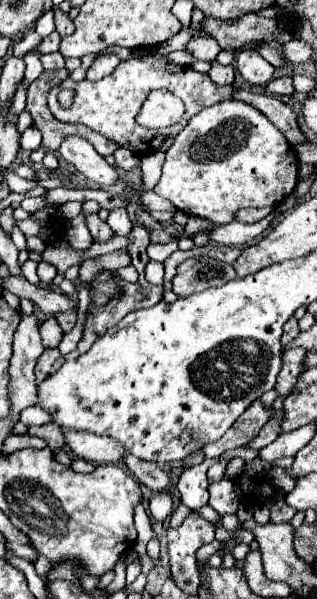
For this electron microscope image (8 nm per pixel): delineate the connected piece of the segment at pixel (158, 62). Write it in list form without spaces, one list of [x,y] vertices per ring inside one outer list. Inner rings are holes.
[[[154,52],[154,54],[122,60],[120,66],[116,66],[116,70],[110,76],[106,76],[106,78],[102,78],[98,82],[90,82],[90,80],[74,82],[72,78],[68,78],[66,82],[62,82],[60,86],[54,86],[50,90],[48,108],[58,120],[86,124],[92,130],[96,130],[98,134],[102,134],[108,140],[116,142],[118,146],[132,150],[132,154],[136,154],[138,158],[144,158],[144,156],[150,156],[150,154],[158,152],[162,142],[168,136],[176,136],[186,126],[186,122],[194,114],[198,114],[202,108],[218,104],[222,100],[232,100],[234,92],[236,92],[234,84],[218,86],[218,84],[214,84],[210,80],[208,74],[196,72],[190,66],[176,66],[176,64],[168,62],[166,56]],[[158,88],[166,88],[174,96],[178,96],[184,102],[186,112],[184,112],[184,118],[174,126],[168,126],[168,128],[162,128],[162,130],[146,130],[146,128],[142,128],[142,126],[138,126],[134,122],[134,116],[140,110],[142,102],[148,98],[148,94],[152,90],[158,90]],[[62,90],[74,90],[74,102],[72,102],[70,108],[62,108],[60,102],[58,102],[58,94]]]

